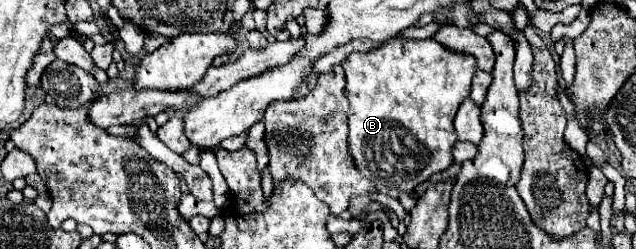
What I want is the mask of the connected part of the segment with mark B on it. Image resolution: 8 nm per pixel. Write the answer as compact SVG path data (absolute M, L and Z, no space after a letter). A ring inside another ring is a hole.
M393 37L387 45L371 51L355 51L341 63L345 71L345 97L349 99L349 145L359 171L377 185L379 193L399 197L421 185L433 173L445 171L453 163L451 147L457 141L453 119L459 105L469 97L471 77L477 69L475 57L451 51L433 39ZM375 147L383 153L383 167L375 167Z

